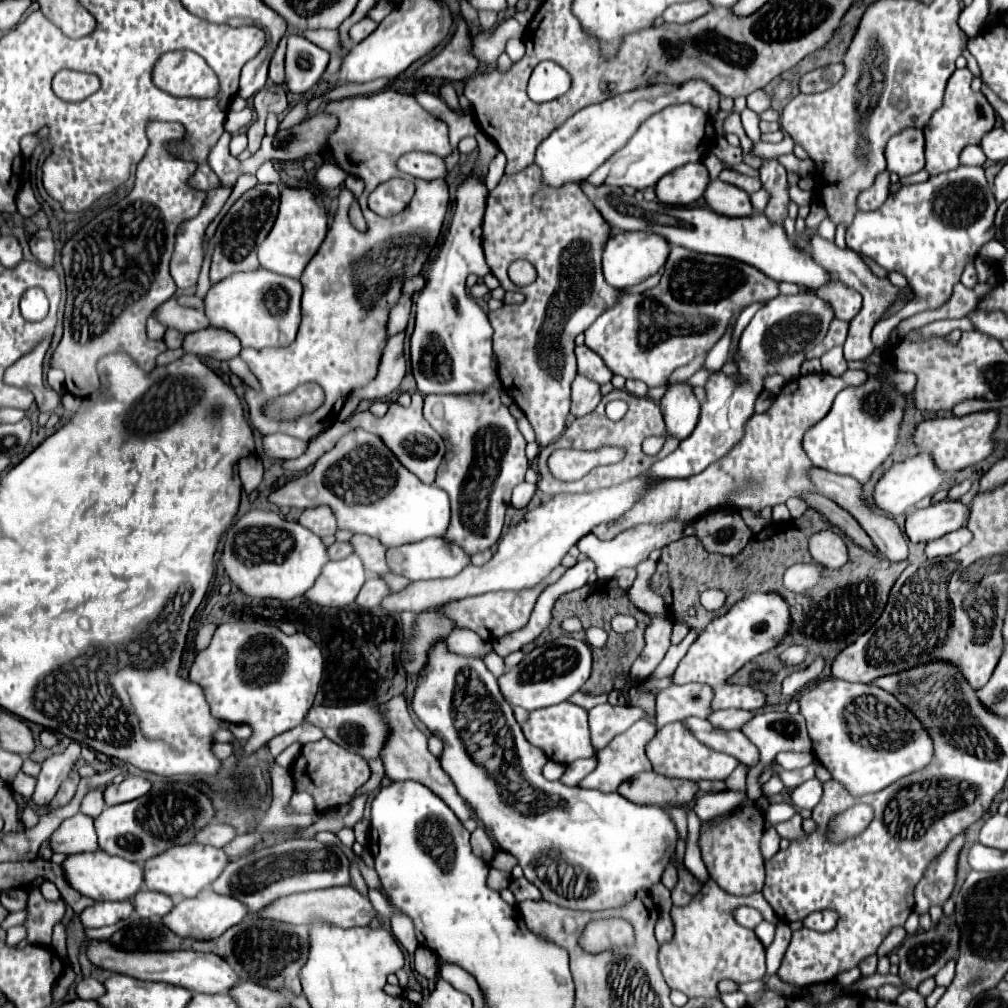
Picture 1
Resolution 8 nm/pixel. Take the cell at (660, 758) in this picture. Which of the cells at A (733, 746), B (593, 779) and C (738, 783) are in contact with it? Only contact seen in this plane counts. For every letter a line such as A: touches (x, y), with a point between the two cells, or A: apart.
A: touches (707, 745)
B: touches (645, 750)
C: touches (732, 771)

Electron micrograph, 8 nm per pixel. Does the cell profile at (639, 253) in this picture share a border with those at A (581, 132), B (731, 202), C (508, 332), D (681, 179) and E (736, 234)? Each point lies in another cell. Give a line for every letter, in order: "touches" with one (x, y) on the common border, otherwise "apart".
A: apart
B: apart
C: touches (604, 276)
D: apart
E: touches (646, 229)

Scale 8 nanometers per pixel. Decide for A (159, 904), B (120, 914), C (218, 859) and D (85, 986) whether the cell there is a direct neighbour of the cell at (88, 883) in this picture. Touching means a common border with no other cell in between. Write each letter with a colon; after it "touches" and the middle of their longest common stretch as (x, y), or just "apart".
A: touches (136, 893)
B: touches (114, 900)
C: touches (142, 876)
D: apart

